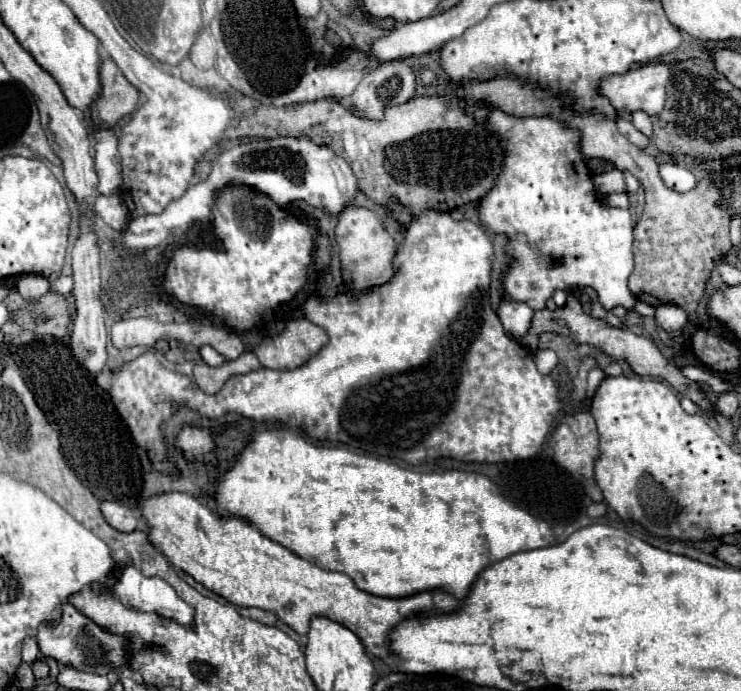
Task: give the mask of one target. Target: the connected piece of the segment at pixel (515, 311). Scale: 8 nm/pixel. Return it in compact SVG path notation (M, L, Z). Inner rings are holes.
M507 297L501 301L497 315L499 315L505 331L515 339L525 337L531 327L531 321L533 321L533 309L529 305L511 301Z

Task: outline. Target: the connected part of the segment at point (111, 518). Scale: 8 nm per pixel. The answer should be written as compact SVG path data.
M103 501L101 503L101 513L105 515L107 523L111 527L115 527L117 531L131 533L139 527L139 517L135 515L135 511L131 511L129 507L125 507L117 501Z

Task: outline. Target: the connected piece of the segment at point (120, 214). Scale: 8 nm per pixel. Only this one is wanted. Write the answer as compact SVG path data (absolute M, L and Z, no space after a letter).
M101 195L97 201L95 201L95 213L107 223L111 225L115 231L123 231L129 223L129 211L127 211L127 205L121 201L119 195Z

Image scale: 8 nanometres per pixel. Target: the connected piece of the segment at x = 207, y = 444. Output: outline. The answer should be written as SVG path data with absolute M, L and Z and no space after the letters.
M183 427L179 437L177 437L177 447L181 447L185 451L187 457L191 459L207 459L207 461L215 461L213 457L213 439L211 433L207 429L199 429L199 427Z

